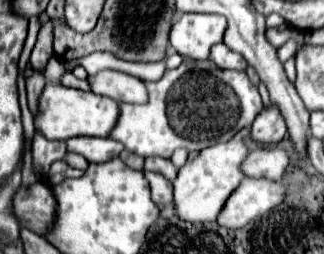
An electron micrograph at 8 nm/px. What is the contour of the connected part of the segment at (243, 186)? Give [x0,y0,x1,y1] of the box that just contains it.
[216,178,282,230]

